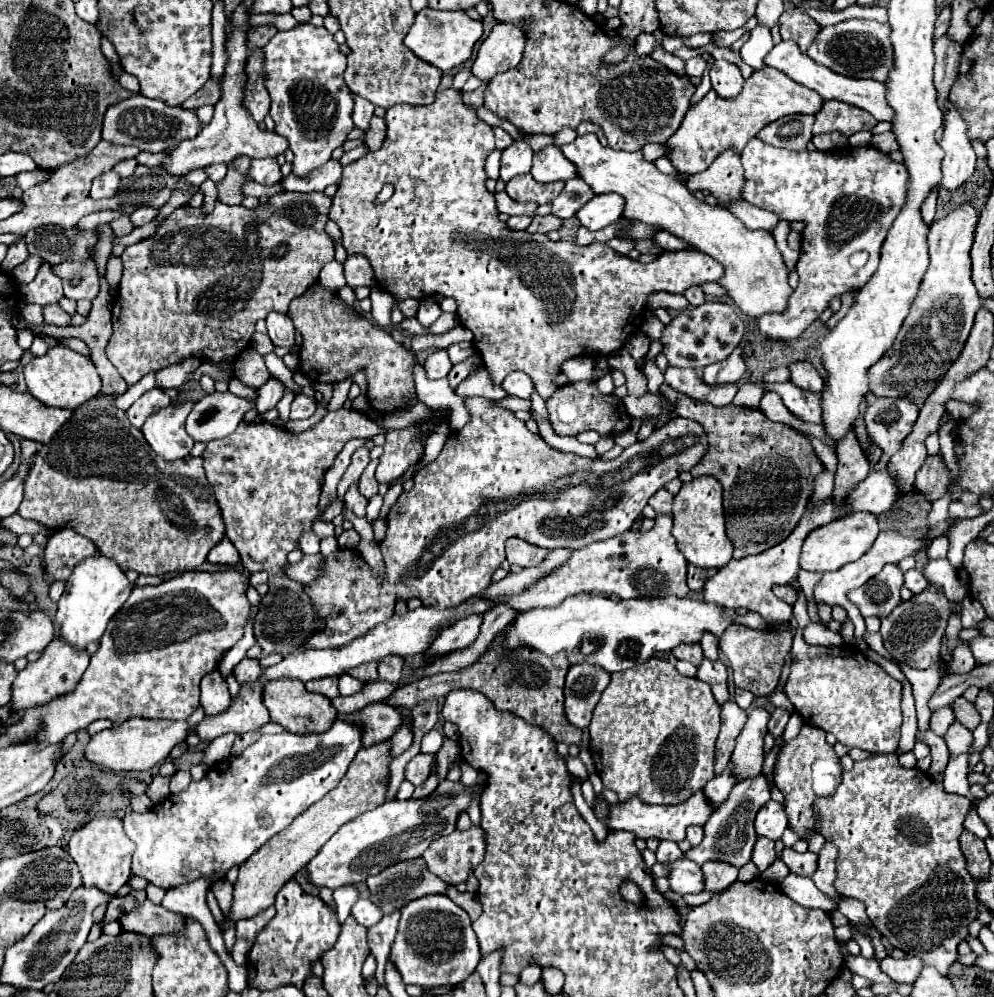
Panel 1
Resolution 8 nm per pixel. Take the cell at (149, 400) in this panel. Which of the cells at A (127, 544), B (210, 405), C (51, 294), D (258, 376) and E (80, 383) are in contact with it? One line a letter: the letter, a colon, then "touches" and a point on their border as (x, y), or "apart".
A: touches (130, 421)
B: apart
C: apart
D: apart
E: apart

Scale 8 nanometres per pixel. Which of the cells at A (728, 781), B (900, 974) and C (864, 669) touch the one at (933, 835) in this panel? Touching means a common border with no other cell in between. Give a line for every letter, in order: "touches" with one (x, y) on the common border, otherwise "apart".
A: apart
B: touches (917, 956)
C: touches (883, 753)

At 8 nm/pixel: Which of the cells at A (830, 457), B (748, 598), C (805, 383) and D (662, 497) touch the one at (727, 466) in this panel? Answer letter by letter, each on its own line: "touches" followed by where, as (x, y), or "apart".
A: touches (814, 451)
B: touches (774, 545)
C: apart
D: apart

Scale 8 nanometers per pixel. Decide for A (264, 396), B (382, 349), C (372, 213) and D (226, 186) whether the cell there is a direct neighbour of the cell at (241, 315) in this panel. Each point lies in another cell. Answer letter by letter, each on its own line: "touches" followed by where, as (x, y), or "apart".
A: apart
B: touches (300, 295)
C: touches (329, 208)
D: touches (227, 204)

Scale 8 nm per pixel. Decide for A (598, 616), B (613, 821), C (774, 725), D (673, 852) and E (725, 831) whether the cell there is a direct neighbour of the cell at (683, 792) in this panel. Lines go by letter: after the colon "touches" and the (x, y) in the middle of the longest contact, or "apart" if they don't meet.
A: touches (636, 665)
B: touches (659, 804)
C: apart
D: apart
E: apart

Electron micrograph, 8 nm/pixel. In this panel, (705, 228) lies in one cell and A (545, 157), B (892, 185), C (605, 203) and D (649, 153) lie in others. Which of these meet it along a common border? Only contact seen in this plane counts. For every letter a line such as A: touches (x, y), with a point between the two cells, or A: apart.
A: touches (569, 161)
B: touches (777, 311)
C: touches (616, 194)
D: touches (644, 158)

